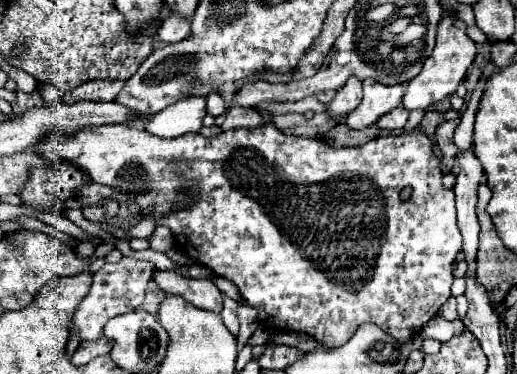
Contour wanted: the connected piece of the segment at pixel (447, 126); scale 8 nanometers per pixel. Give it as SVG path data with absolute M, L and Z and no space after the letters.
M458 119L456 121L442 121L438 127L436 127L436 143L438 147L442 149L444 153L444 159L442 159L442 173L450 173L452 165L454 165L454 155L458 153L454 141L452 141L452 135L454 135L454 129L458 125Z

